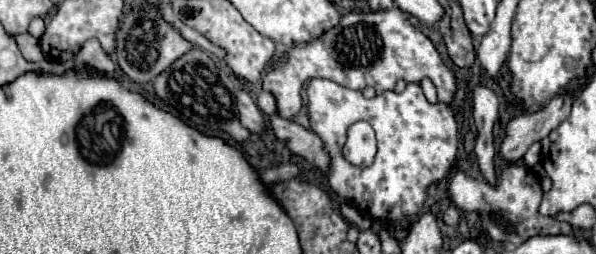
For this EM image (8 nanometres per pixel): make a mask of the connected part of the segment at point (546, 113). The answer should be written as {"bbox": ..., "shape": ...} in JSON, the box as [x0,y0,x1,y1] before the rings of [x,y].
{"bbox":[500,92,574,162],"shape":[[[564,92],[560,96],[554,96],[540,112],[522,114],[514,118],[508,124],[506,140],[500,146],[502,156],[508,162],[520,160],[534,142],[546,138],[554,128],[558,128],[562,120],[568,118],[572,110],[572,100],[574,100],[574,94]]]}

